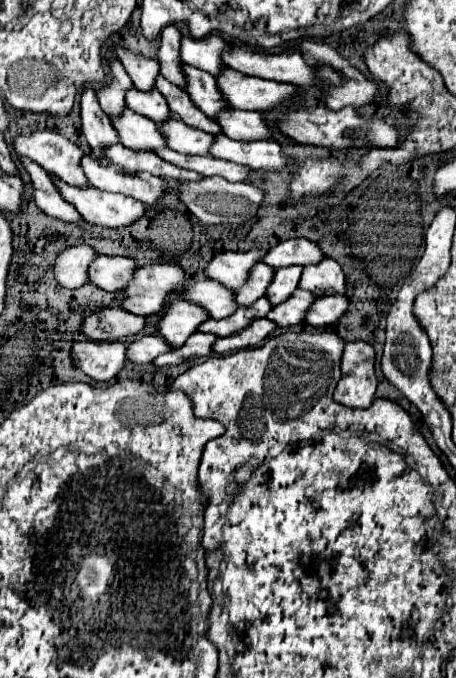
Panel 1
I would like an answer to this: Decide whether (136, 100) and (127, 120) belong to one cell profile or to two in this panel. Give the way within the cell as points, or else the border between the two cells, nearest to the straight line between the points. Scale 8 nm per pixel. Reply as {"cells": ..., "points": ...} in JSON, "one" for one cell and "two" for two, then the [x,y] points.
{"cells":"two","points":[[126,107],[129,107],[133,112],[137,112],[137,114],[141,114],[141,116],[150,118],[158,125]]}

